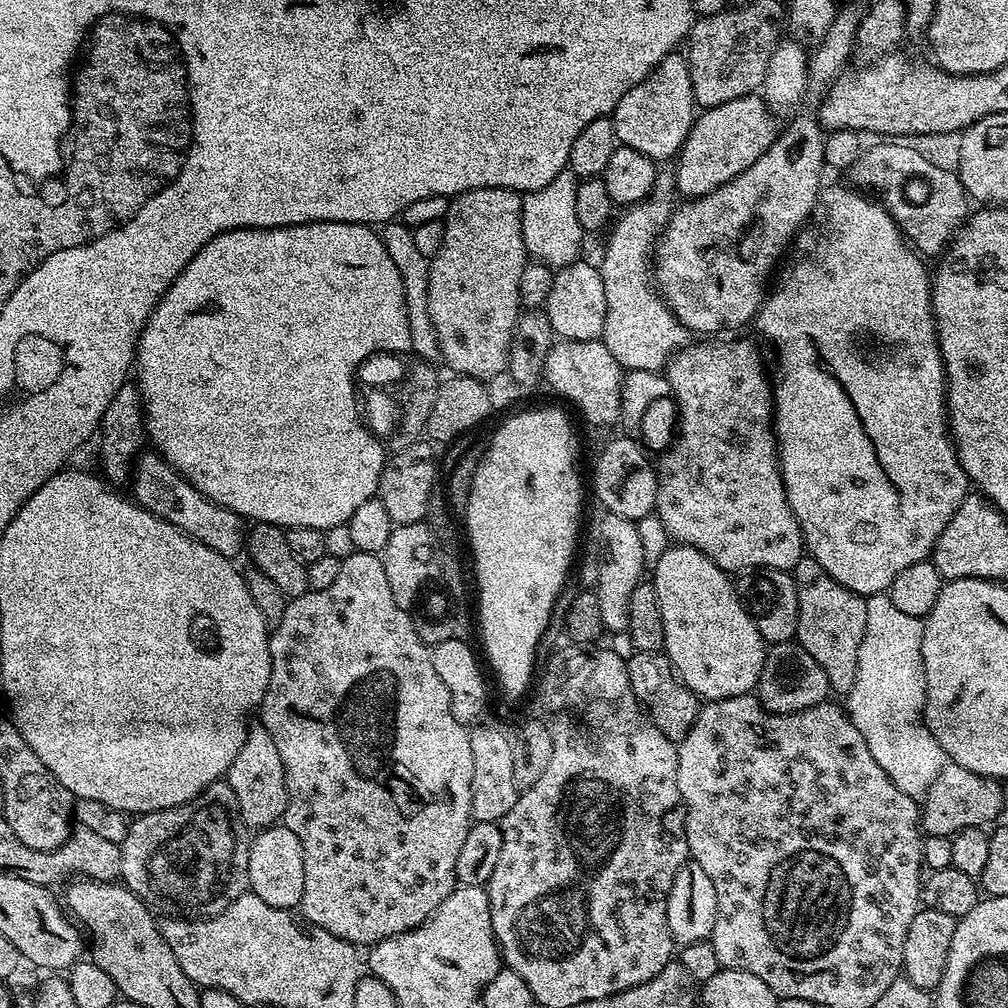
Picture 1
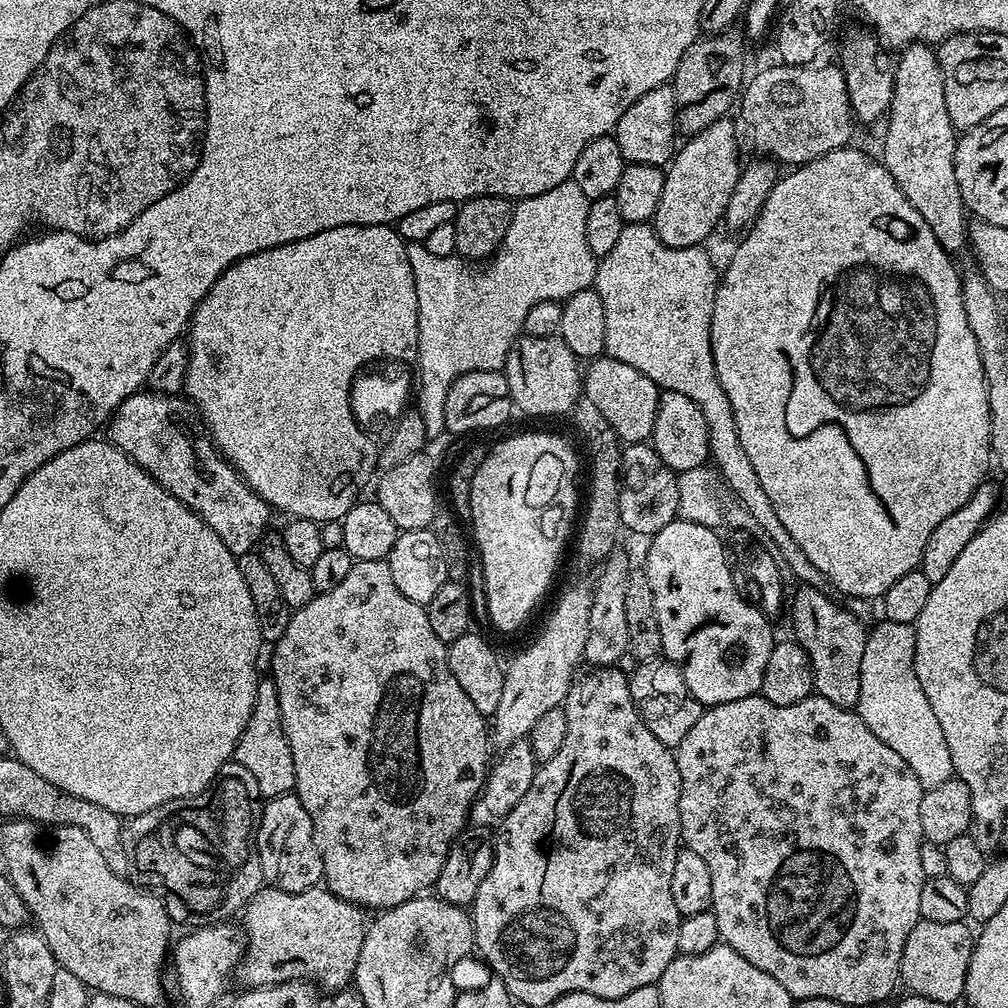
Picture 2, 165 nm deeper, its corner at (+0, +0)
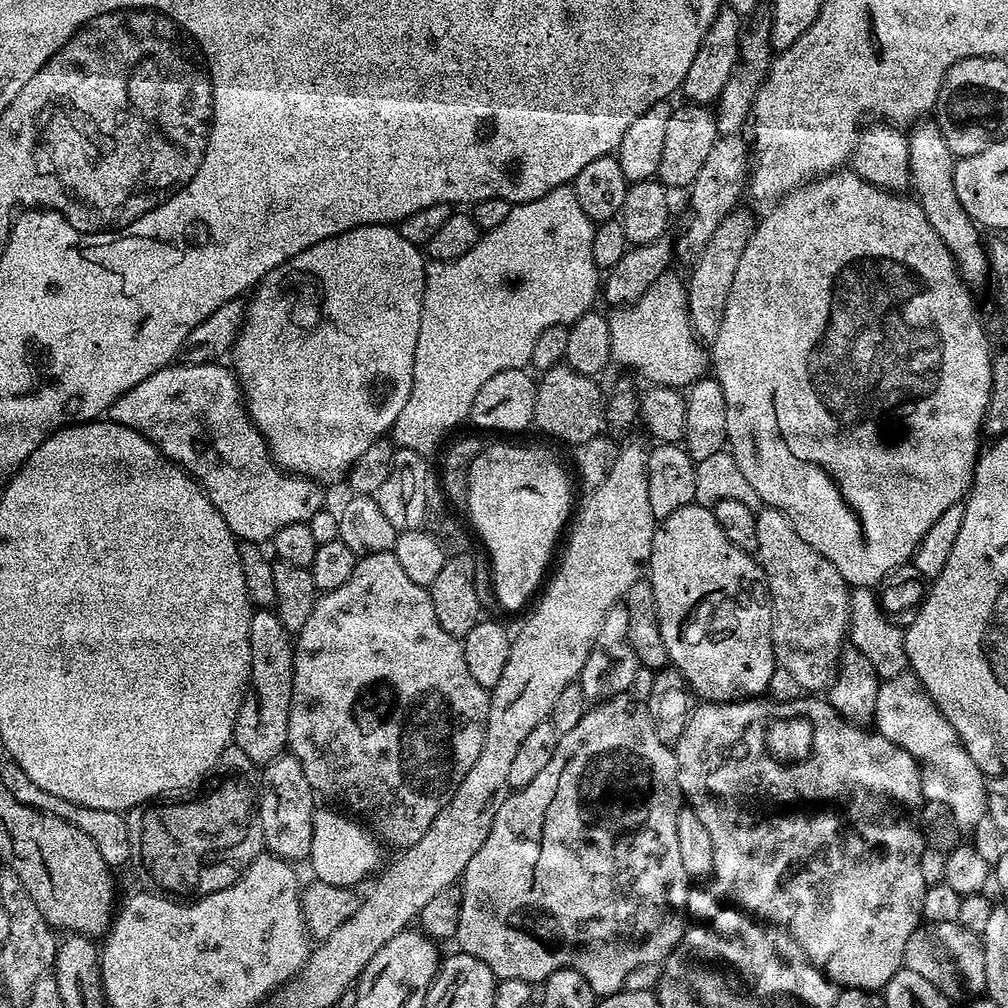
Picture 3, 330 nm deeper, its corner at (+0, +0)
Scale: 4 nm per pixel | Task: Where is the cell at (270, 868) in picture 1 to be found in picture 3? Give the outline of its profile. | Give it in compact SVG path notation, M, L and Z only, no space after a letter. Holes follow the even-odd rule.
M291 754L280 756L263 769L262 787L260 790L260 821L264 831L264 846L271 855L279 860L297 862L307 861L312 854L312 835L314 826L312 819L316 817L318 805L310 782L306 782L306 774L300 761Z

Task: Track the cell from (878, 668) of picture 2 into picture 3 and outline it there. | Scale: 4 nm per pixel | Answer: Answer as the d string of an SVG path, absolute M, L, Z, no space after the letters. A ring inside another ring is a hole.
M911 674L890 677L878 690L875 731L906 750L920 767L920 795L927 803L941 804L952 816L957 833L971 834L978 822L986 819L988 805L984 802L986 777L974 766L974 760L966 754L964 743L958 738L954 726L938 710L928 697L920 679Z

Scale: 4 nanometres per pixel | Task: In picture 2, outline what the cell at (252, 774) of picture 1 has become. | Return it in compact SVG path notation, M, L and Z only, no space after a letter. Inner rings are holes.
M271 678L256 681L254 710L236 743L235 763L246 766L258 782L261 797L286 796L295 789L294 758L290 754L290 742L282 730L282 710L278 706L278 686Z

